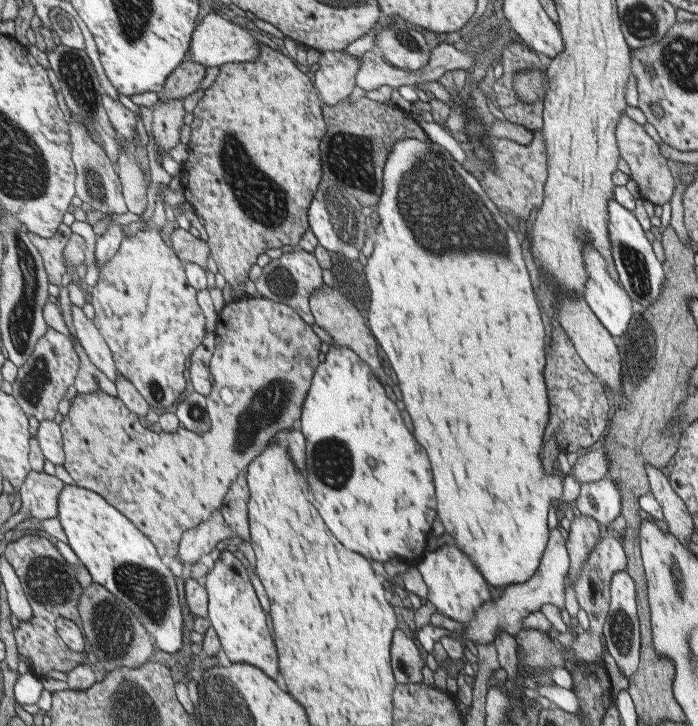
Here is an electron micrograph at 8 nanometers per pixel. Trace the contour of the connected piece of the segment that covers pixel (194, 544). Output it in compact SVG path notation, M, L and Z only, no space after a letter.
M211 511L207 521L201 521L197 526L186 529L180 536L176 556L182 564L195 564L201 554L207 554L223 542L233 538L229 527L225 524L221 512Z

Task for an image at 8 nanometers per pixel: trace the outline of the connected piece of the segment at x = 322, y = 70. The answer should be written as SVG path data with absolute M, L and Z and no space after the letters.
M323 50L319 53L319 68L312 74L313 82L320 91L321 100L327 106L333 106L351 94L361 58L349 56L343 50Z

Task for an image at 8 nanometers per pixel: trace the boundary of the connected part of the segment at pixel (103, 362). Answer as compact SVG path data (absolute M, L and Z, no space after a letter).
M72 305L71 311L72 325L76 331L75 336L88 352L89 358L110 380L117 382L120 374L118 373L114 354L94 320L87 318L80 306Z

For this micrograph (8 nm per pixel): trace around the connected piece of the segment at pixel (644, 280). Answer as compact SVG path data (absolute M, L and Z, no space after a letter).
M615 199L608 200L608 239L611 242L612 259L616 268L617 282L623 287L633 302L638 302L645 309L653 303L660 293L663 282L662 263L657 261L650 245L650 236L645 233L630 210L623 208Z

